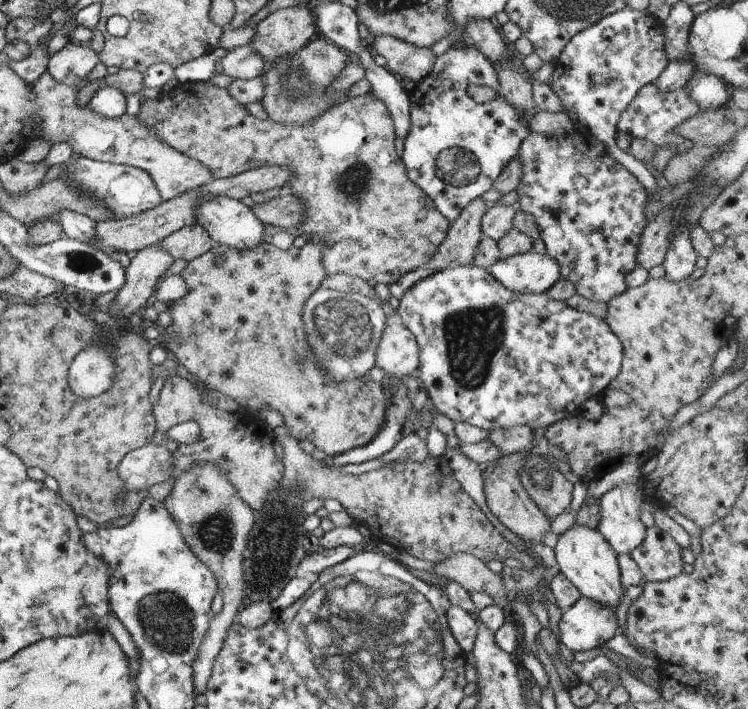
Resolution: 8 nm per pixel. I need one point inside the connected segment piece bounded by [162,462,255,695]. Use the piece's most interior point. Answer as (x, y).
(214, 522)

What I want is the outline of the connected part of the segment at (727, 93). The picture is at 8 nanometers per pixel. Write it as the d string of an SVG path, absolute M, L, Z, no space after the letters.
M699 70L693 74L693 78L689 78L689 82L684 86L689 88L689 98L701 110L717 110L725 104L731 105L732 86L717 76L711 76Z

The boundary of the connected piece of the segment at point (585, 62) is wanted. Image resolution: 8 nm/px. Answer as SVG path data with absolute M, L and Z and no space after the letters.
M629 7L622 8L613 14L608 14L595 22L593 26L577 32L563 47L553 66L553 72L547 80L550 89L559 98L563 111L573 112L577 116L577 122L585 126L599 142L605 144L605 148L619 164L631 173L643 186L648 194L657 190L654 177L639 160L635 160L631 154L621 150L615 142L616 124L625 106L633 100L637 90L645 84L652 83L668 63L665 56L665 38L663 38L662 22L647 10L633 10Z

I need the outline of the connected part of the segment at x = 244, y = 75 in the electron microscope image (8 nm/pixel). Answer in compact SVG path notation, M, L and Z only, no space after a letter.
M250 43L232 48L223 58L219 59L219 64L225 76L245 80L259 77L266 67L263 58L251 48Z

